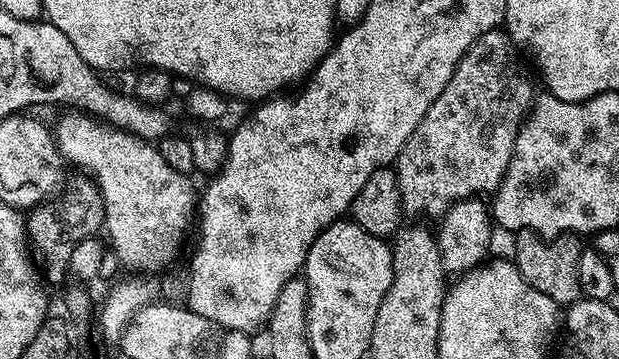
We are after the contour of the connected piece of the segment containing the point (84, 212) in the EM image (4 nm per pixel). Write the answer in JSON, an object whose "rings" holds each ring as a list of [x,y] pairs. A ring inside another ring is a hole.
{"rings":[[[86,182],[80,187],[68,186],[54,201],[34,208],[30,212],[31,219],[29,215],[26,220],[30,246],[34,250],[36,247],[40,257],[44,259],[41,271],[48,284],[59,283],[63,274],[68,274],[71,254],[73,249],[77,249],[77,245],[81,245],[81,241],[98,236],[104,230],[103,198],[94,182]]]}

